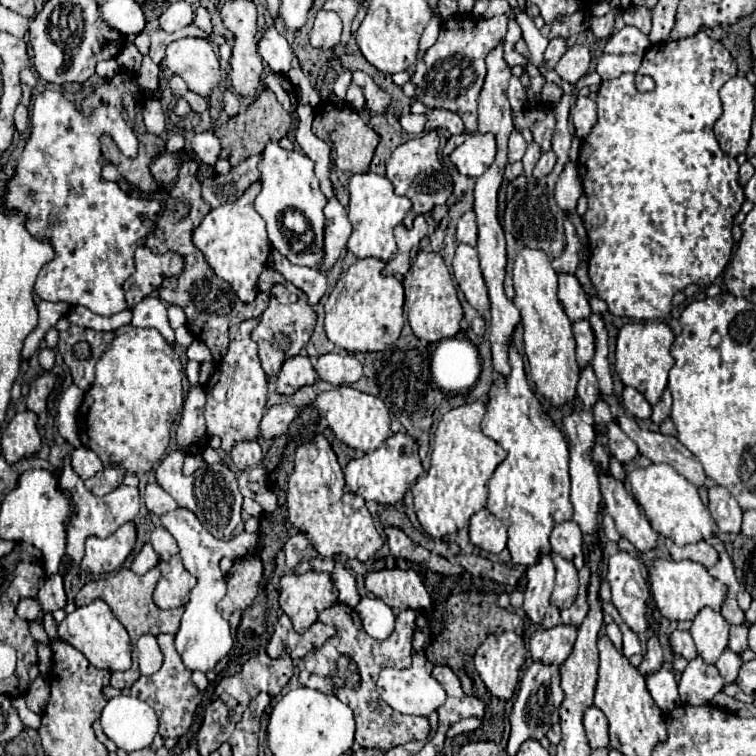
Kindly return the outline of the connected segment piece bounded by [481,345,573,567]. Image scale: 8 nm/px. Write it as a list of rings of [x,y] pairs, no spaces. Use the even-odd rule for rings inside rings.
[[[509,345],[509,365],[511,373],[507,377],[497,375],[491,385],[487,413],[481,421],[481,431],[507,451],[507,459],[489,481],[485,507],[509,529],[507,549],[511,551],[511,561],[531,567],[541,561],[543,553],[551,553],[551,529],[573,517],[573,505],[569,503],[569,451],[563,433],[529,387],[525,365],[515,345]]]

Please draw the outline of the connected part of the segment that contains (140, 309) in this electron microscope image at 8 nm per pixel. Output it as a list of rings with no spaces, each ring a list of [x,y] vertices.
[[[145,297],[141,303],[137,303],[133,307],[133,321],[131,321],[131,325],[135,325],[135,327],[153,327],[153,329],[157,329],[163,335],[163,339],[171,347],[175,343],[173,329],[171,329],[169,319],[167,319],[167,307],[157,297]]]

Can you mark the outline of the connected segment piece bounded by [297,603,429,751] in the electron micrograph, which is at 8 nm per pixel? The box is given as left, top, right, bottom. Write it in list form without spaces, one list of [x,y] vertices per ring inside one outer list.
[[[335,603],[319,615],[319,621],[333,623],[337,633],[331,639],[327,639],[321,649],[307,653],[299,661],[299,677],[297,679],[303,687],[311,687],[321,693],[335,695],[337,699],[341,699],[343,703],[347,703],[353,709],[355,721],[357,721],[355,741],[361,747],[375,747],[375,749],[387,751],[387,749],[393,749],[393,747],[409,743],[409,741],[425,739],[429,735],[427,717],[401,715],[401,713],[393,711],[379,697],[379,693],[375,689],[377,675],[383,667],[407,669],[411,665],[411,637],[413,637],[413,629],[415,629],[415,625],[413,625],[415,617],[417,617],[417,613],[413,613],[413,609],[399,613],[397,621],[395,621],[395,631],[391,633],[391,637],[387,637],[385,641],[377,641],[363,631],[355,609],[351,609],[343,603]]]

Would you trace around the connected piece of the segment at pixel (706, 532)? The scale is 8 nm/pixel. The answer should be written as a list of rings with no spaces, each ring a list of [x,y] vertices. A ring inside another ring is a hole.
[[[649,465],[637,467],[629,473],[631,493],[637,503],[643,507],[645,515],[651,521],[651,527],[663,537],[673,539],[677,545],[697,543],[713,535],[713,519],[703,505],[697,487],[689,483],[683,475],[679,475],[671,465]]]

